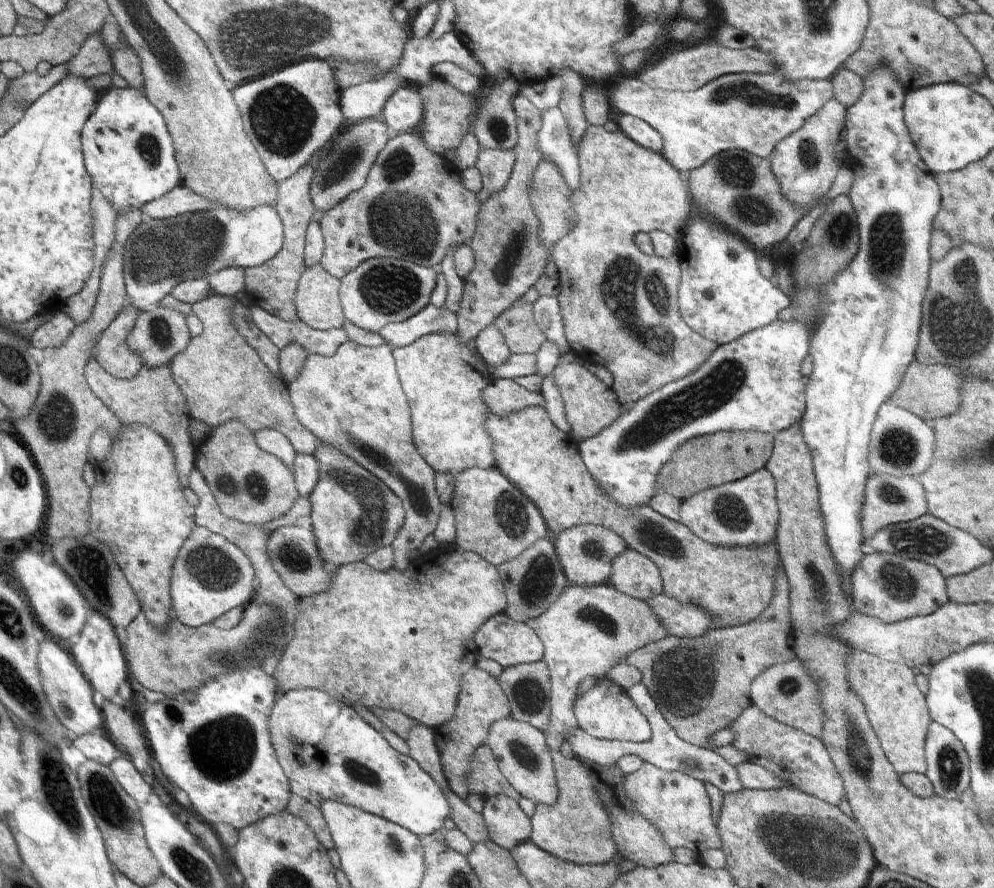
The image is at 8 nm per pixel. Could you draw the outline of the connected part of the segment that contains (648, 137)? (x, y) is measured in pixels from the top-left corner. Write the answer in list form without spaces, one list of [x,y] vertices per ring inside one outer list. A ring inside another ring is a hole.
[[[622,114],[618,118],[619,130],[645,149],[661,153],[663,149],[662,135],[644,120],[634,115]]]

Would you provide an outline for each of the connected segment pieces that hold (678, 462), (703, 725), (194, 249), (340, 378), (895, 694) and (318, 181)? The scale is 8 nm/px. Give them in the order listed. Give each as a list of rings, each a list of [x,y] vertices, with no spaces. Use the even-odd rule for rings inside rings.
[[[726,431],[694,437],[683,444],[658,473],[655,494],[670,493],[684,502],[697,492],[731,483],[767,466],[774,448],[772,435],[758,431]]]
[[[532,406],[522,411],[517,411],[509,417],[502,418],[494,414],[489,415],[489,419],[485,421],[485,427],[487,433],[495,440],[495,459],[497,468],[503,472],[503,475],[512,481],[537,507],[540,514],[543,516],[544,522],[547,527],[554,532],[554,534],[560,534],[562,531],[568,530],[576,525],[600,525],[610,529],[613,533],[616,533],[622,540],[624,540],[628,549],[634,549],[640,554],[646,556],[652,560],[654,564],[659,568],[662,580],[663,580],[663,593],[668,597],[672,597],[674,600],[680,603],[694,603],[696,606],[708,611],[714,618],[713,622],[718,628],[712,628],[707,630],[706,635],[699,637],[672,637],[668,636],[665,639],[656,641],[655,643],[647,644],[646,646],[637,648],[632,652],[628,652],[621,658],[621,662],[617,662],[612,668],[606,672],[605,677],[608,680],[614,681],[618,686],[621,686],[625,692],[629,688],[632,688],[636,683],[642,682],[648,689],[654,702],[658,705],[660,712],[665,716],[666,722],[672,727],[672,730],[686,742],[691,745],[699,747],[709,748],[709,740],[711,736],[722,730],[728,728],[733,723],[733,720],[746,708],[752,704],[750,696],[750,687],[752,681],[768,667],[779,665],[780,663],[787,663],[794,660],[797,656],[795,653],[795,636],[793,628],[791,627],[791,604],[789,599],[789,584],[785,570],[782,567],[781,560],[779,559],[779,550],[777,549],[777,540],[774,538],[769,543],[763,545],[756,545],[753,547],[719,547],[711,545],[701,538],[698,538],[684,523],[676,522],[662,516],[659,512],[652,510],[648,505],[639,506],[637,509],[627,509],[613,503],[607,495],[605,495],[599,488],[599,484],[596,484],[595,479],[591,476],[579,455],[577,450],[578,442],[574,440],[570,433],[564,433],[558,429],[550,420],[545,408],[540,406]]]
[[[260,205],[247,211],[237,211],[220,207],[196,214],[185,214],[167,219],[145,219],[124,245],[123,279],[128,298],[134,308],[143,312],[156,306],[163,296],[181,282],[206,279],[219,270],[236,267],[257,267],[268,262],[283,245],[283,222],[274,207]]]
[[[341,344],[331,357],[307,355],[297,381],[287,385],[296,418],[320,443],[338,448],[376,475],[402,501],[405,521],[391,547],[393,567],[405,571],[409,554],[436,530],[441,500],[435,489],[434,470],[415,446],[411,410],[403,391],[390,345]]]
[[[861,650],[851,652],[846,662],[851,689],[864,702],[867,717],[879,738],[882,750],[897,774],[925,774],[925,740],[931,718],[925,694],[918,690],[915,683],[917,671],[905,664],[885,661]]]
[[[380,117],[345,125],[325,149],[326,153],[321,164],[312,177],[311,197],[315,208],[330,210],[351,192],[360,190],[366,184],[368,173],[376,157],[393,135],[384,119]]]

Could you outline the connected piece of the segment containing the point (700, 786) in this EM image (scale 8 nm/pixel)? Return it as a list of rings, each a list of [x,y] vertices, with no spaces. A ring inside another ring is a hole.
[[[643,762],[640,770],[637,770],[631,775],[624,776],[622,788],[625,790],[635,809],[659,829],[663,839],[671,849],[678,846],[685,846],[696,852],[698,856],[702,856],[708,849],[722,848],[719,830],[713,816],[711,800],[703,782],[681,772],[667,773],[650,763]]]

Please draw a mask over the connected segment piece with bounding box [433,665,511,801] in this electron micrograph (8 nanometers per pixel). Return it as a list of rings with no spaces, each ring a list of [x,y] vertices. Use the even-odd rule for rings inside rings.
[[[472,665],[461,676],[459,699],[454,716],[446,724],[441,724],[433,729],[443,775],[452,792],[463,801],[470,794],[467,789],[467,778],[471,772],[469,767],[474,751],[485,744],[490,725],[493,722],[510,716],[509,699],[510,697],[504,694],[498,681],[491,674]]]

